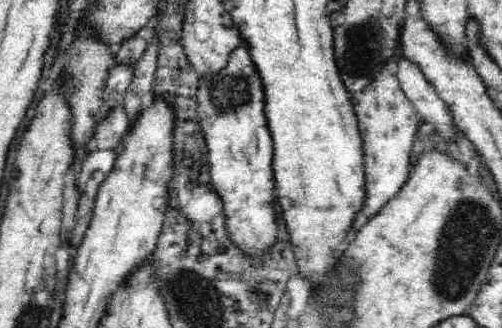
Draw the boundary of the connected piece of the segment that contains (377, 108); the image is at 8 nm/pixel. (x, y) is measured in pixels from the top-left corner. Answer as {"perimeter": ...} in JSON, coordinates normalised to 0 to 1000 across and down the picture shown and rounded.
{"perimeter":[[[791,174],[765,192],[757,220],[731,265],[699,284],[711,375],[721,412],[725,485],[729,485],[729,610],[721,646],[747,655],[811,552],[817,506],[817,457],[825,415],[835,399],[837,354],[829,345],[821,308],[807,290],[791,235]]]}

